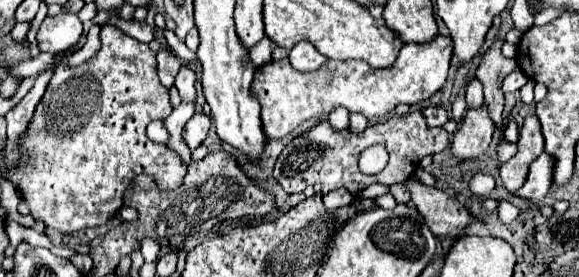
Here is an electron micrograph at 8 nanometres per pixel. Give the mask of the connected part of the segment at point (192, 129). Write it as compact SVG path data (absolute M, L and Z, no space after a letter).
M203 112L199 114L193 114L193 118L185 124L185 130L183 130L183 138L187 142L187 146L191 150L195 150L197 146L203 144L203 140L207 138L207 132L209 132L209 126L211 126L211 118Z

